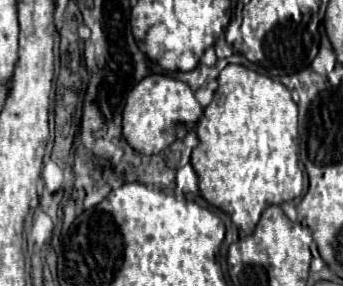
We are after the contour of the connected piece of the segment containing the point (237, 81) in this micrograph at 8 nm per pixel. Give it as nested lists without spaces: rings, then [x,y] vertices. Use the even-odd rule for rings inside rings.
[[[227,65],[227,67],[219,73],[219,79],[217,79],[217,81],[219,81],[219,87],[217,87],[217,91],[215,91],[215,97],[213,97],[213,101],[205,107],[203,117],[201,117],[199,123],[197,123],[197,139],[199,139],[199,145],[197,145],[197,147],[193,149],[193,153],[191,153],[191,165],[193,165],[193,169],[195,169],[195,173],[197,173],[198,176],[198,186],[199,191],[201,191],[201,197],[203,197],[209,205],[213,205],[213,207],[225,211],[225,213],[231,217],[231,221],[233,221],[243,233],[251,235],[265,207],[269,207],[269,205],[281,205],[281,203],[291,201],[291,199],[295,199],[295,197],[299,197],[299,195],[302,194],[304,172],[299,159],[297,159],[297,103],[291,99],[291,91],[289,91],[280,80],[267,74],[261,74],[254,70],[247,69],[247,67],[243,65]]]

